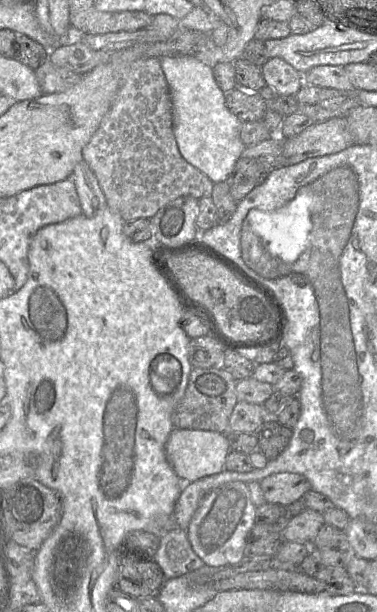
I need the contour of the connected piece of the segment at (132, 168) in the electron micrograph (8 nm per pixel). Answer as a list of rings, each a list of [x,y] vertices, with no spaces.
[[[160,58],[139,59],[131,64],[108,113],[82,152],[83,160],[95,174],[105,194],[108,207],[124,221],[150,219],[159,209],[182,196],[196,199],[209,197],[215,184],[189,164],[179,151],[173,131],[169,86],[160,65]]]

